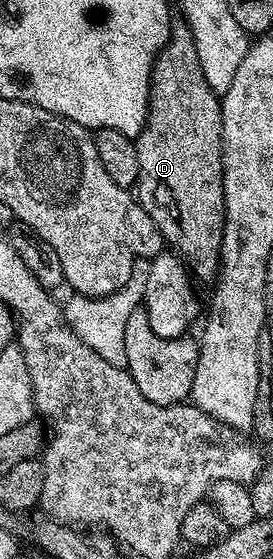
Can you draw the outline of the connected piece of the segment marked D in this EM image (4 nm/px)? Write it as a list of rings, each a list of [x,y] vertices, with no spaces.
[[[175,25],[171,28],[171,36],[164,47],[159,48],[159,55],[155,59],[155,67],[151,71],[151,100],[147,106],[147,126],[143,132],[135,139],[135,148],[137,149],[137,161],[139,162],[139,181],[137,192],[138,206],[153,217],[153,225],[161,229],[164,244],[174,254],[183,260],[188,272],[196,280],[210,284],[219,274],[219,250],[223,244],[223,230],[225,229],[225,189],[223,188],[223,104],[220,96],[210,88],[209,83],[202,73],[201,62],[197,57],[197,48],[194,44],[194,38],[187,25]]]

